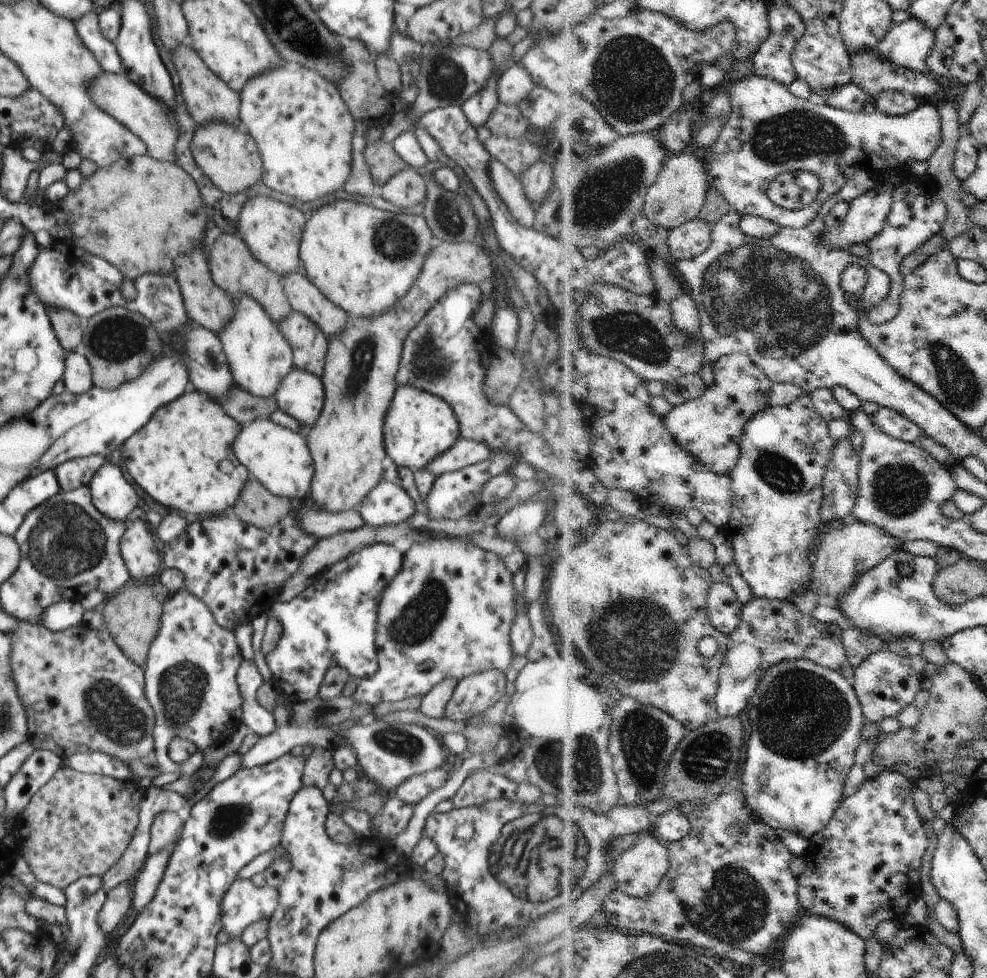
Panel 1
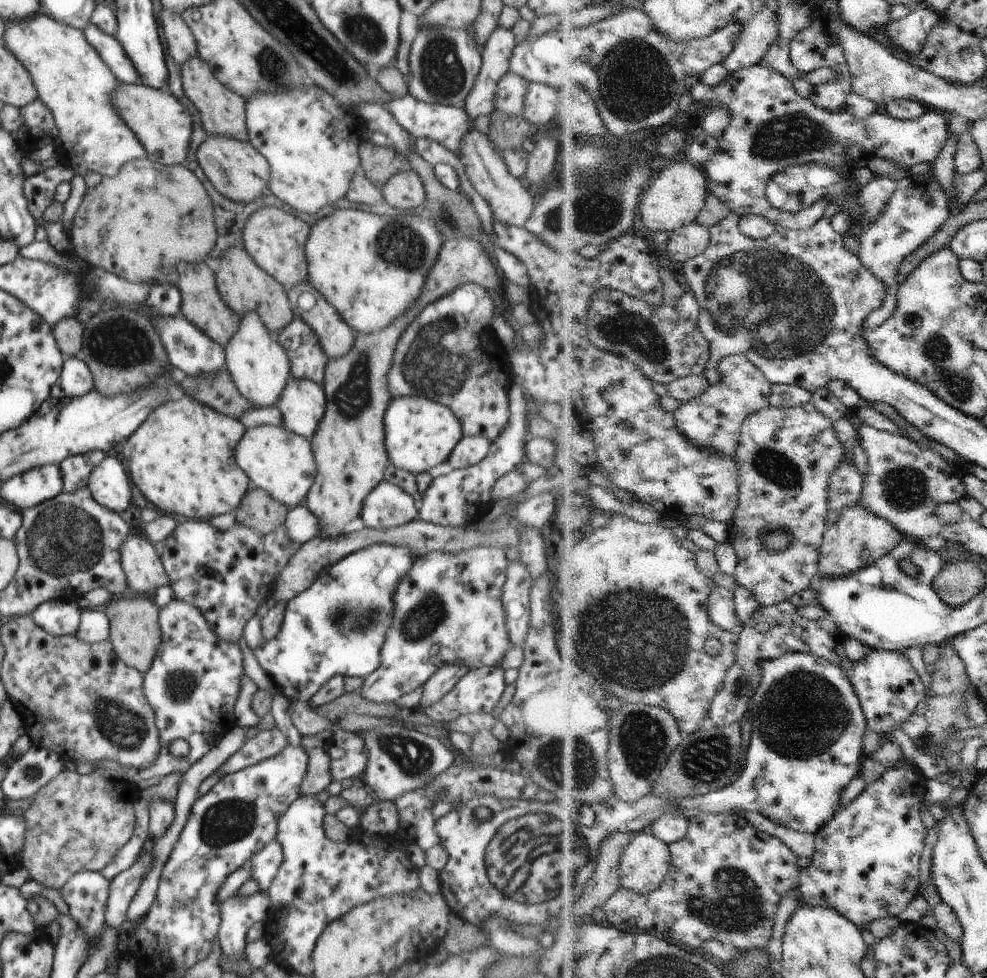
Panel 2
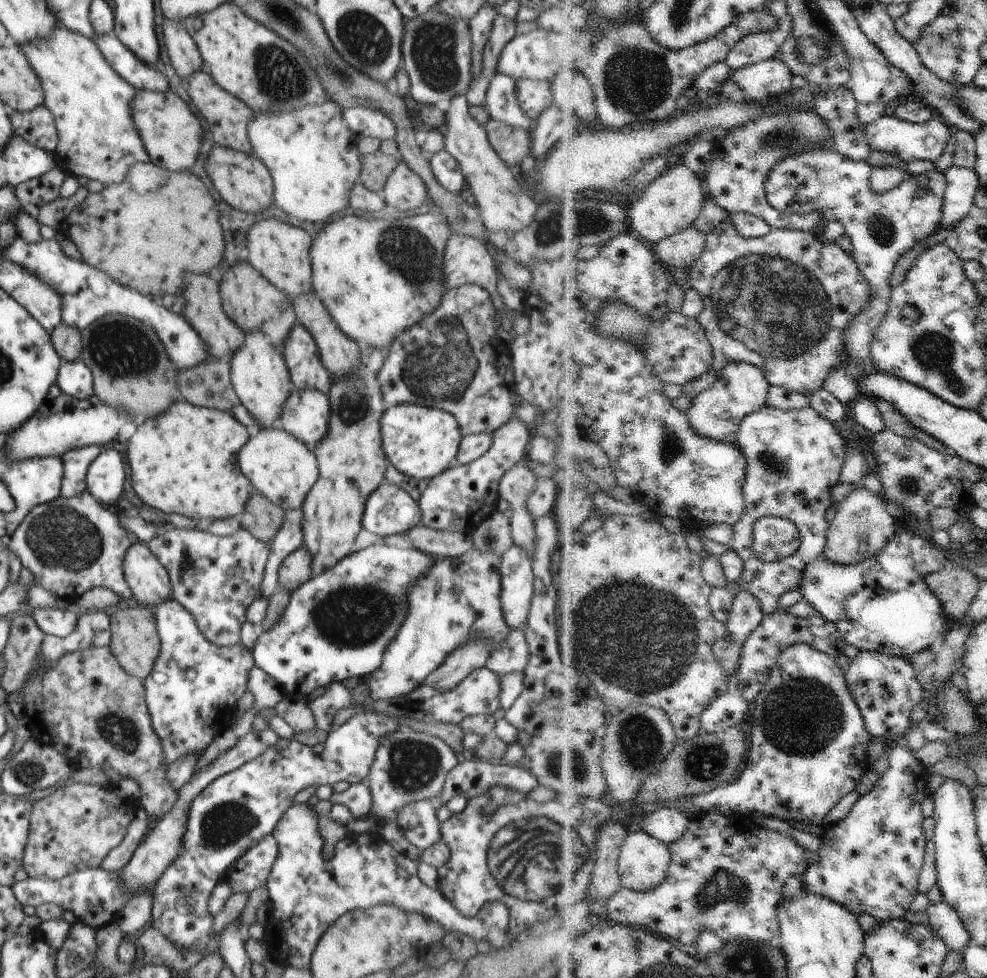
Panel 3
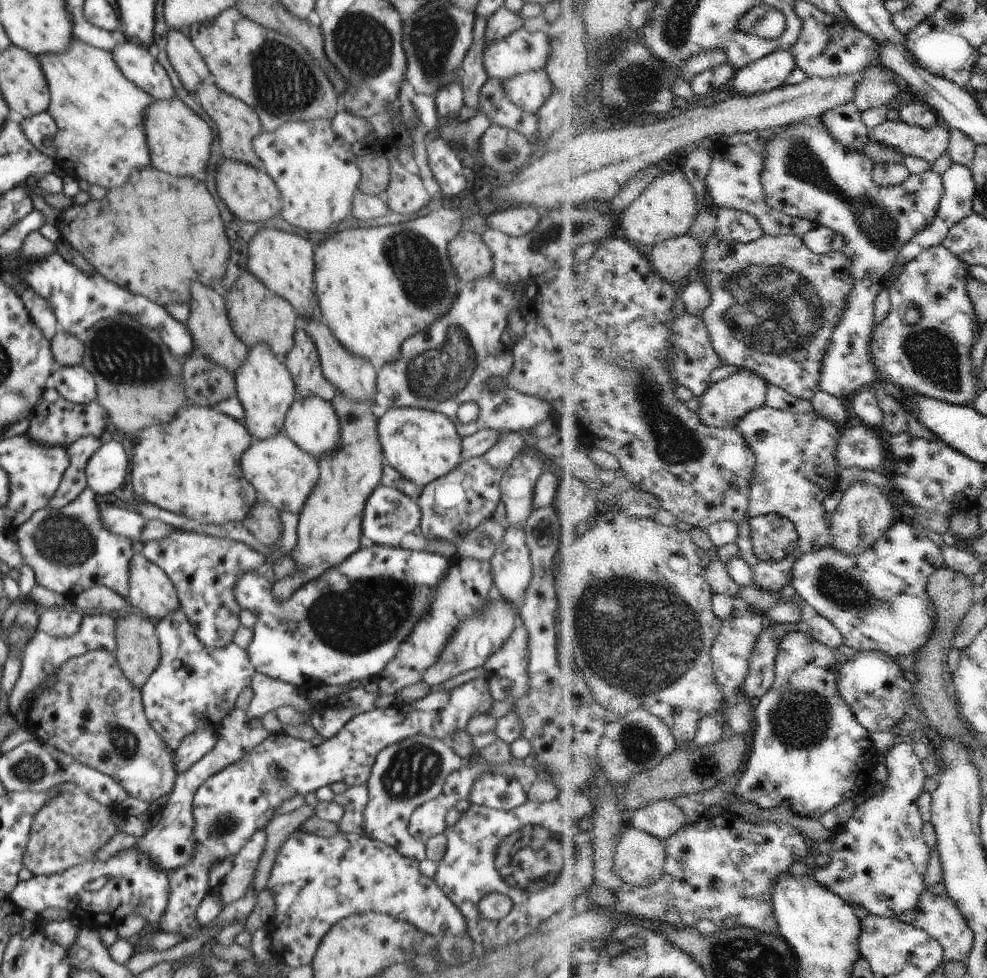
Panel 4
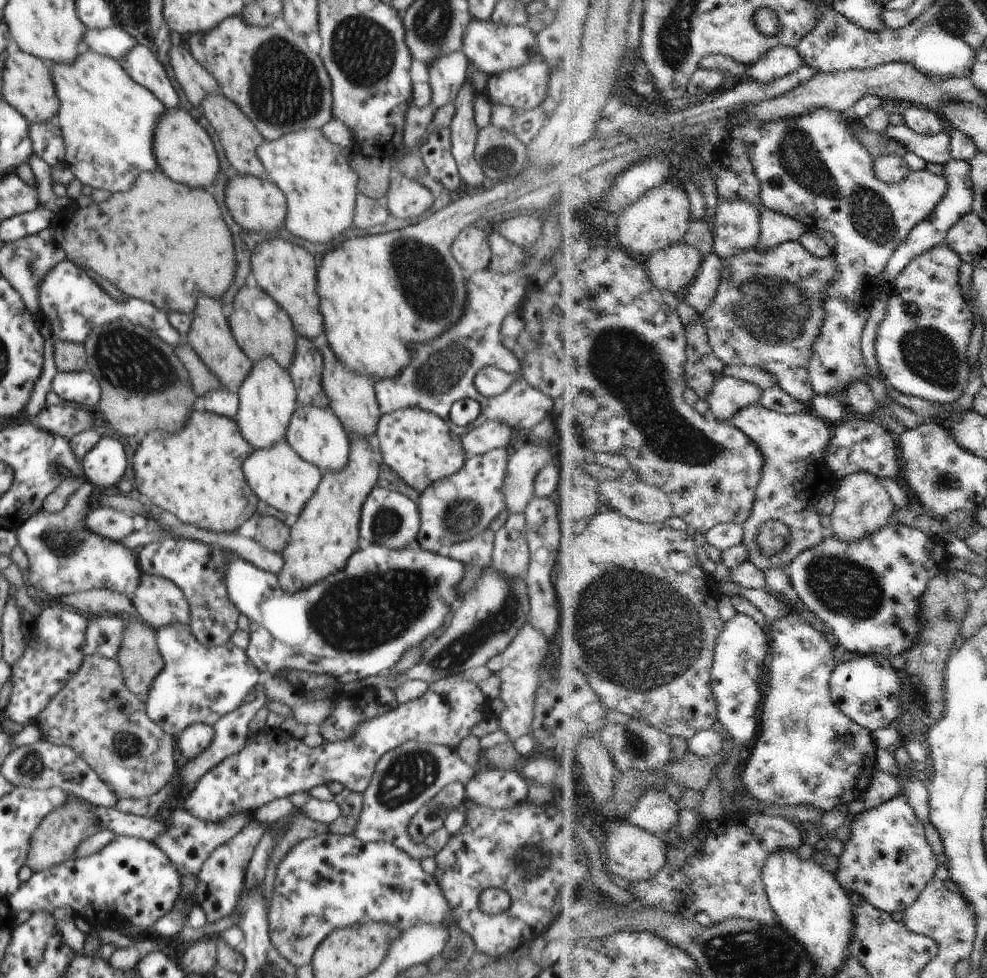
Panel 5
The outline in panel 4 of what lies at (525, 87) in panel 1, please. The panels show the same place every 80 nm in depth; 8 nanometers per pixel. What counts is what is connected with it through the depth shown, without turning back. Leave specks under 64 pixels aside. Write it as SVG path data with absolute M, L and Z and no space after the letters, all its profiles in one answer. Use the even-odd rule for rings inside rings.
M486 77L479 89L478 108L491 123L514 130L527 140L534 138L535 116L517 108L506 97L502 79Z

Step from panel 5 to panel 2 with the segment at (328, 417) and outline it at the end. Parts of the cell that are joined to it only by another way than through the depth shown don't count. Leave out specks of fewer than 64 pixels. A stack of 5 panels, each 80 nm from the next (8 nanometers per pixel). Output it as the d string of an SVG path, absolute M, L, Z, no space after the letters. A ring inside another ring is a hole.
M289 375L275 406L282 416L282 427L309 440L316 431L325 408L321 385Z

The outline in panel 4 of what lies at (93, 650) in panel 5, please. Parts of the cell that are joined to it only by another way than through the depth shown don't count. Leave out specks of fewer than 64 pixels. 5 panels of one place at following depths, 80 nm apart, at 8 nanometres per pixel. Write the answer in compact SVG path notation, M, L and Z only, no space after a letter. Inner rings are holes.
M108 613L82 615L75 634L68 637L52 637L42 631L35 630L32 639L22 650L19 676L17 676L13 688L8 692L6 702L10 715L21 719L20 715L16 714L20 712L21 704L40 686L40 681L47 679L69 657L76 657L93 649L103 649L113 654L115 645L114 615Z

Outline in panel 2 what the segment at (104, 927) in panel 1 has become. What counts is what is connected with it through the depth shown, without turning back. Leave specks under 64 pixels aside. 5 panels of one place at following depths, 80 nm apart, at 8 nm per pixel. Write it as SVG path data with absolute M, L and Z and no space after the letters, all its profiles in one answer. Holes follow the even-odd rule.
M150 844L141 852L138 859L127 870L112 878L108 886L105 910L103 911L105 927L119 928L126 920L128 902L141 882L150 861Z

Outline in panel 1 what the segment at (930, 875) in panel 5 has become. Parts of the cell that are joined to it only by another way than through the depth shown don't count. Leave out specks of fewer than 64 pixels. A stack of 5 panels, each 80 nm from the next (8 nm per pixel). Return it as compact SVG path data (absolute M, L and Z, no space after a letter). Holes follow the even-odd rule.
M888 769L868 778L853 796L845 798L832 822L819 835L812 836L809 848L803 854L806 867L797 876L800 881L798 896L805 913L844 924L863 940L873 939L881 922L905 918L911 903L920 898L921 866L929 848L929 836L911 790L917 784Z

